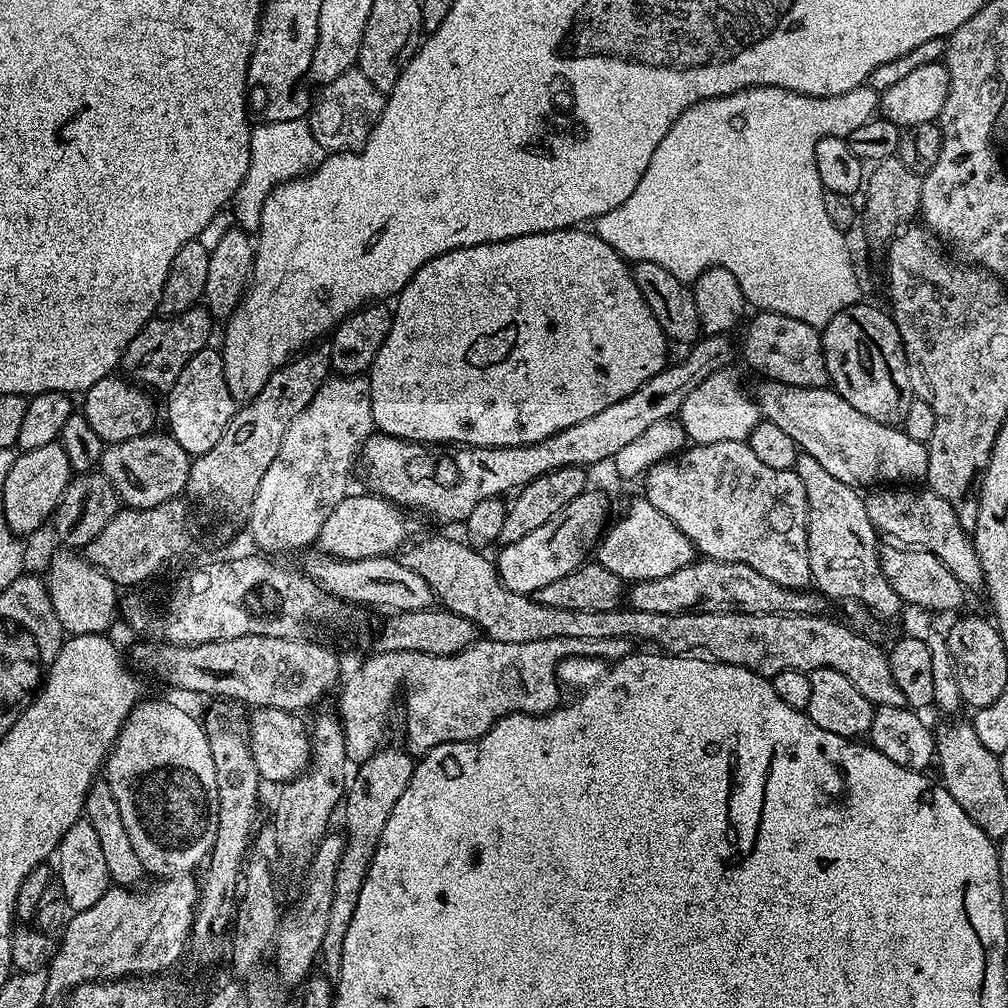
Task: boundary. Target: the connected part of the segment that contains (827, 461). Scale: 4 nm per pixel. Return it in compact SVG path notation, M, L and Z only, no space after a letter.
M767 378L761 381L754 399L763 419L790 434L797 449L812 456L838 482L846 482L857 490L872 490L877 486L912 486L915 480L927 477L928 445L914 442L903 427L866 418L862 410L854 410L831 386L803 388Z

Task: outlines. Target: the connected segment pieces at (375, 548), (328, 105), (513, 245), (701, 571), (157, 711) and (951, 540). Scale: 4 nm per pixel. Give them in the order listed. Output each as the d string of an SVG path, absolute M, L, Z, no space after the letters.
M349 494L342 502L338 502L338 506L334 506L334 510L330 510L330 518L322 522L318 541L319 551L323 555L337 556L339 560L361 560L375 556L392 556L405 547L409 539L405 509L382 496L367 495Z
M353 66L338 74L338 78L323 85L315 93L306 117L318 146L322 146L328 154L359 152L382 114L385 99L385 93L380 92L378 86L374 86L374 82L370 82L370 78L360 72L359 67Z
M580 226L559 228L553 232L531 232L493 244L455 248L419 268L395 297L390 334L386 334L386 342L382 342L382 350L378 350L378 358L370 369L373 425L383 435L397 436L399 440L418 440L427 445L505 448L533 444L558 434L558 430L566 430L566 426L574 426L574 422L583 422L598 414L598 410L606 410L606 406L614 406L614 402L634 394L638 386L669 367L670 341L662 326L658 326L658 318L650 314L650 306L646 306L638 290L629 261L602 242L595 231L584 230Z
M697 558L692 563L682 566L682 570L674 570L674 574L666 574L666 578L653 580L637 580L627 589L626 600L634 610L642 610L646 614L678 614L679 612L741 612L742 614L798 614L799 616L818 616L825 611L825 597L816 590L801 590L778 586L778 582L770 582L763 574L758 574L754 566L746 566L738 562L722 562Z
M141 699L116 735L116 742L106 761L106 779L110 790L114 790L114 799L117 800L118 811L122 814L122 826L126 826L126 834L130 834L130 842L134 842L134 850L142 862L145 873L152 875L153 872L153 877L156 878L182 876L191 873L193 871L191 868L199 869L207 861L216 837L214 814L218 810L218 778L214 774L214 754L210 754L208 735L204 732L203 723L197 717L195 720L186 709L179 708L176 704L167 704L164 700Z
M880 488L865 497L867 513L870 522L875 526L879 533L892 536L897 543L910 548L919 548L934 554L950 569L955 577L958 578L965 589L978 590L984 588L984 571L982 570L981 560L976 552L975 544L972 543L971 535L967 529L961 526L961 522L957 517L956 508L952 504L946 502L938 493L932 489L922 488L922 490L907 490L904 488Z

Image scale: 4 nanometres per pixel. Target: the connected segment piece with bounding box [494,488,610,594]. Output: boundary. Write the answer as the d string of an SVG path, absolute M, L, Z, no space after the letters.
M588 488L545 525L538 526L533 533L516 542L503 545L494 563L506 590L534 594L542 590L546 582L554 582L580 567L584 550L589 547L590 550L603 535L610 518L609 512L609 500L602 493Z

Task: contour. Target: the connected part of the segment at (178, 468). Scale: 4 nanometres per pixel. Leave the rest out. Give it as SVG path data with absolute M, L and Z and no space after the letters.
M153 430L145 436L107 445L100 455L98 468L119 494L121 505L153 508L167 500L177 499L187 489L189 463L188 452L174 442L171 434L164 430Z

